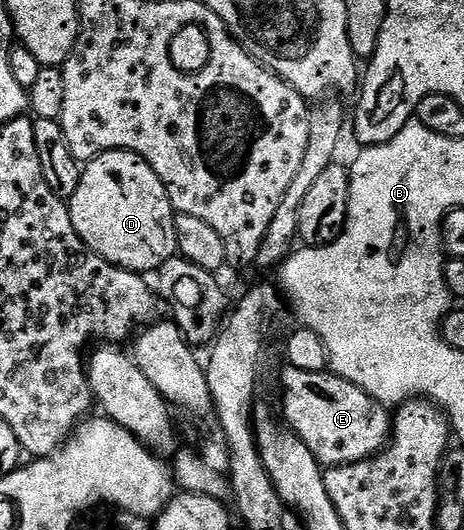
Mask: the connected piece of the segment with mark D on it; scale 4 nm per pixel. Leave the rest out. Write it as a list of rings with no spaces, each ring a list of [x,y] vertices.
[[[111,149],[86,162],[77,191],[69,198],[69,208],[79,238],[116,269],[151,275],[176,256],[175,208],[153,167],[136,153]]]

